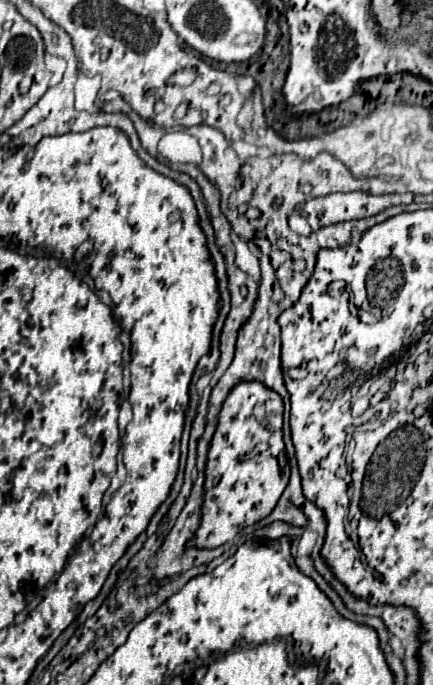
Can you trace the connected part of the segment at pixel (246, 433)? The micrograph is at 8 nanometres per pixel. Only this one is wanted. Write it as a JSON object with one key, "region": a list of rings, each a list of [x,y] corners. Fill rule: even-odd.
{"region":[[[240,382],[226,398],[206,462],[202,524],[190,544],[218,548],[244,526],[266,518],[288,484],[290,466],[282,442],[282,398],[260,382]],[[254,406],[266,406],[266,426],[254,418]],[[282,454],[282,466],[280,466]]]}

